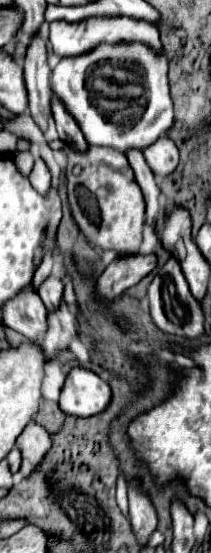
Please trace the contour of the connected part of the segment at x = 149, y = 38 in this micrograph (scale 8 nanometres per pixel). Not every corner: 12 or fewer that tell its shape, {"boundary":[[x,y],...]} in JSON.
{"boundary":[[129,17],[51,23],[57,57],[89,53],[101,41],[163,49],[155,25]]}

